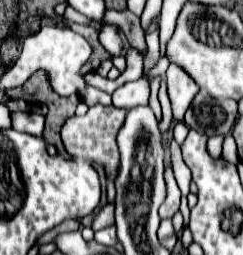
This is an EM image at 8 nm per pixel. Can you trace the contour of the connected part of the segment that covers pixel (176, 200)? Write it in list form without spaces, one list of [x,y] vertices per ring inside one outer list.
[[[170,167],[166,169],[164,175],[166,175],[166,185],[168,185],[168,197],[160,207],[160,215],[162,215],[162,219],[170,219],[180,209],[180,189],[176,185],[176,179],[174,179]]]

